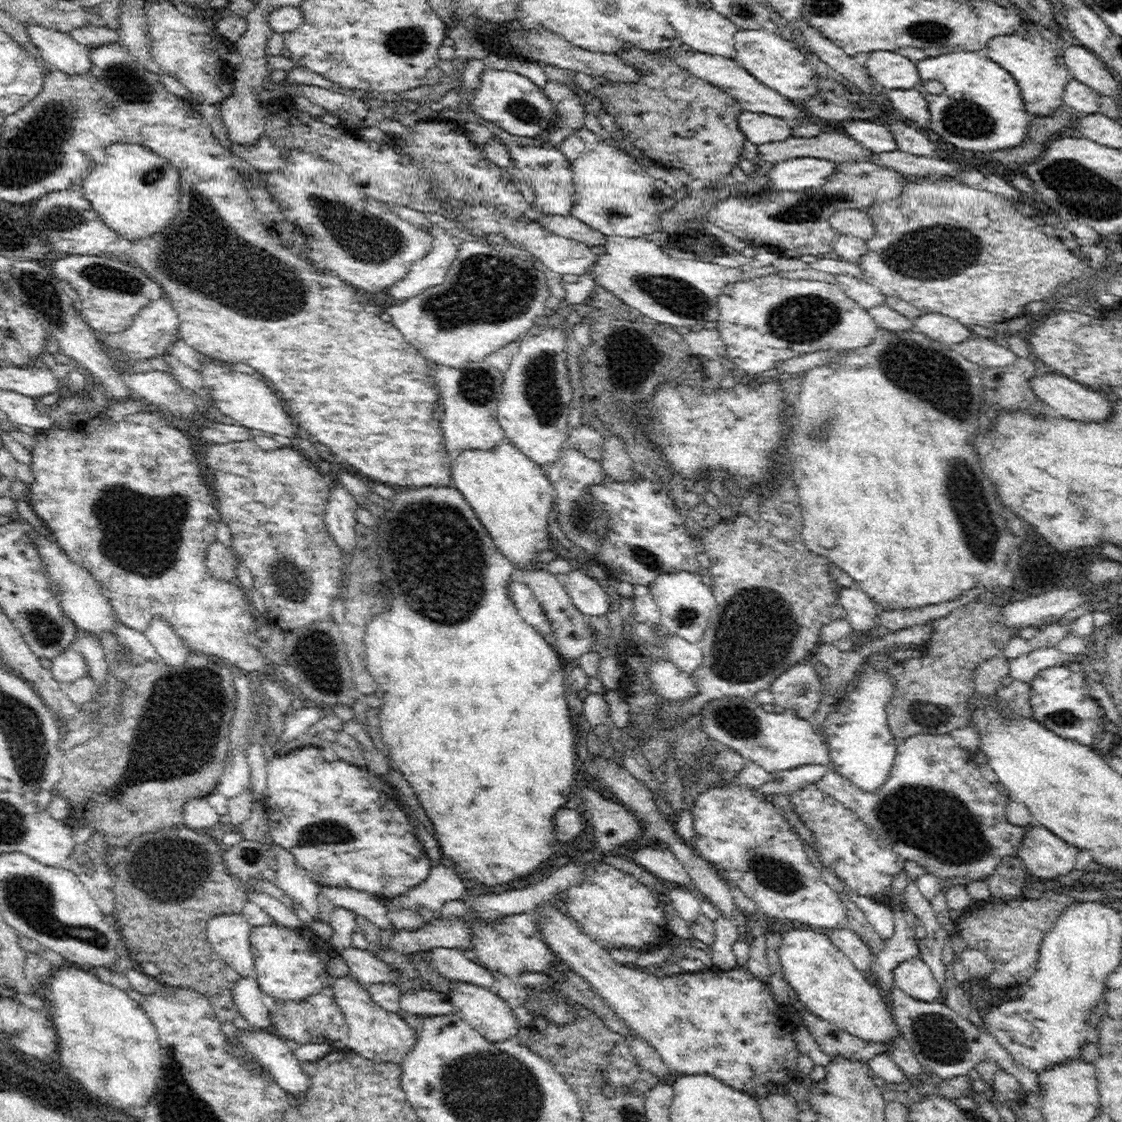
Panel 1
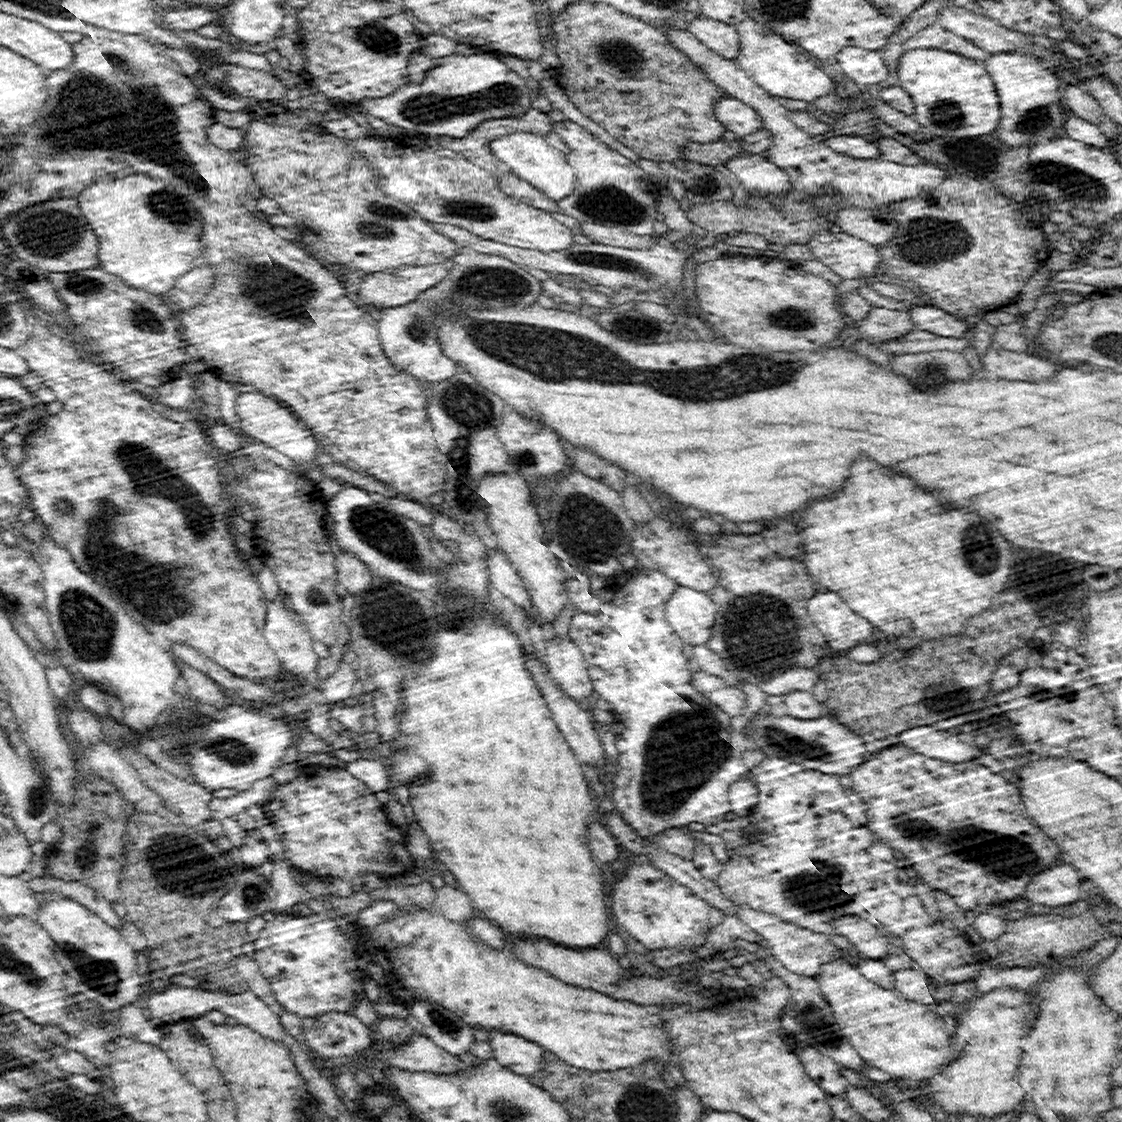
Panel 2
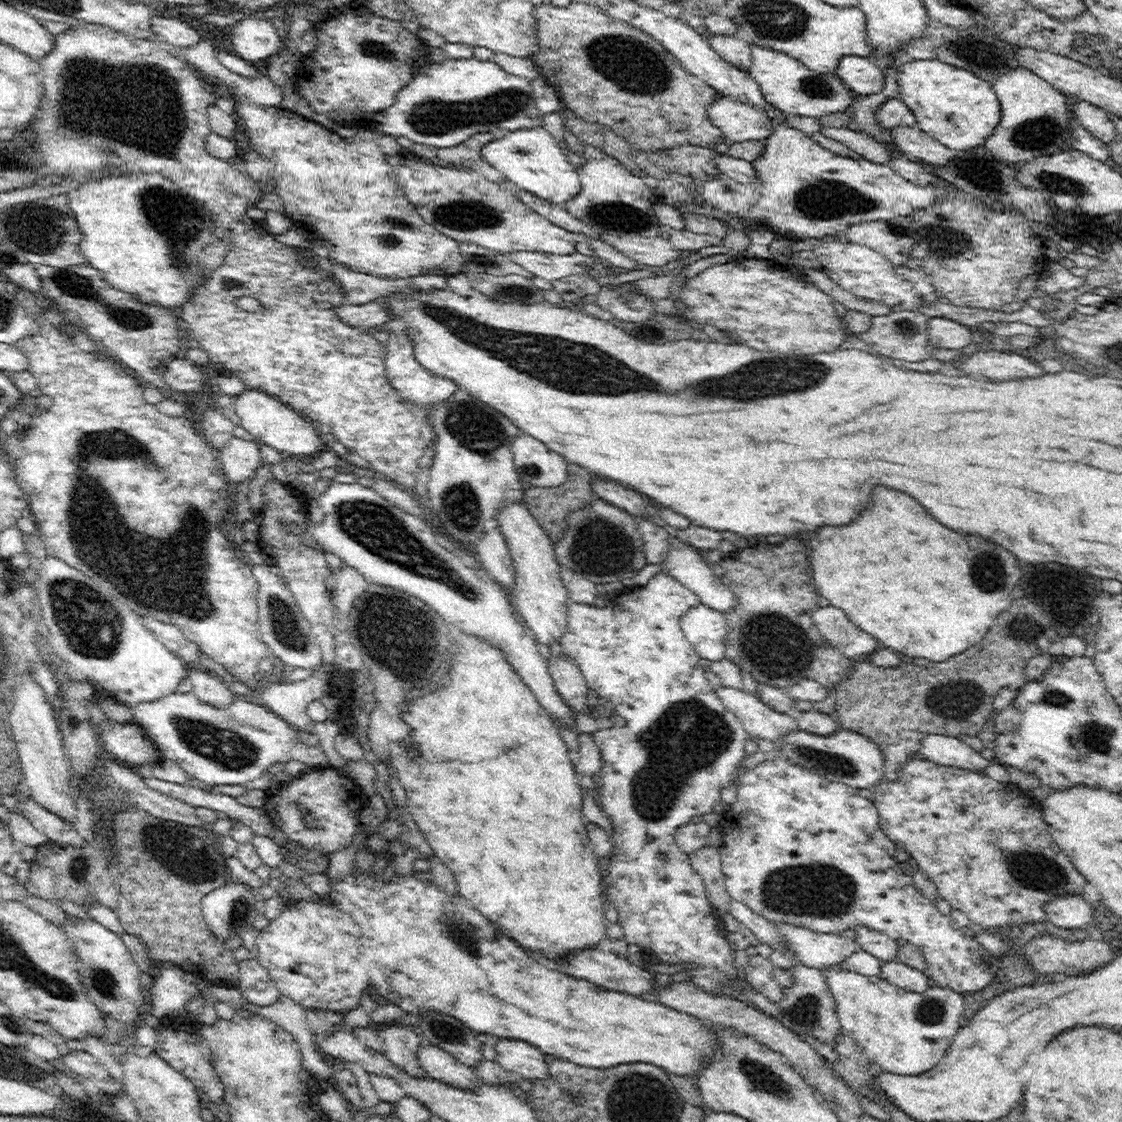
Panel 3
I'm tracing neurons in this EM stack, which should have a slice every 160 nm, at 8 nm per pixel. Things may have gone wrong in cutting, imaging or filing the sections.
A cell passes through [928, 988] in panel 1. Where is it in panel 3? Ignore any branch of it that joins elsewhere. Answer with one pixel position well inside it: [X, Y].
[895, 972]

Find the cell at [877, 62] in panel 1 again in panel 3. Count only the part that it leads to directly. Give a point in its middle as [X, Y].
[862, 75]

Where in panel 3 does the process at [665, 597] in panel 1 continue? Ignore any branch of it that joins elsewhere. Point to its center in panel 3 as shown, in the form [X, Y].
[706, 630]

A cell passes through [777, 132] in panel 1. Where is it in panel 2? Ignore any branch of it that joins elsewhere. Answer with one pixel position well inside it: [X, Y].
[735, 117]

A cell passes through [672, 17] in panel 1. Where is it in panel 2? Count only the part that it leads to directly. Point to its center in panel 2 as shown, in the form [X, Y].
[724, 39]

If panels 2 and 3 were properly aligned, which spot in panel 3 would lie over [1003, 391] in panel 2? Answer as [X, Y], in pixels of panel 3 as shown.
[1010, 398]

